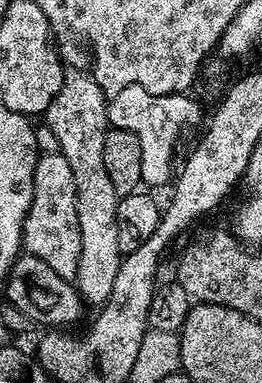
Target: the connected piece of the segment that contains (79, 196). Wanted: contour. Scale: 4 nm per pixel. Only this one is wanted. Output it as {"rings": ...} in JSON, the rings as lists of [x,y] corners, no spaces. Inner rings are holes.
{"rings":[[[68,69],[64,72],[62,89],[42,116],[43,122],[54,129],[58,137],[60,154],[70,161],[70,173],[76,186],[76,208],[80,229],[80,256],[78,273],[74,280],[80,298],[85,304],[103,305],[114,289],[114,277],[118,277],[122,252],[118,249],[118,221],[116,210],[121,196],[116,194],[110,177],[106,174],[106,161],[102,161],[102,145],[110,130],[108,99],[103,89],[84,69]]]}

